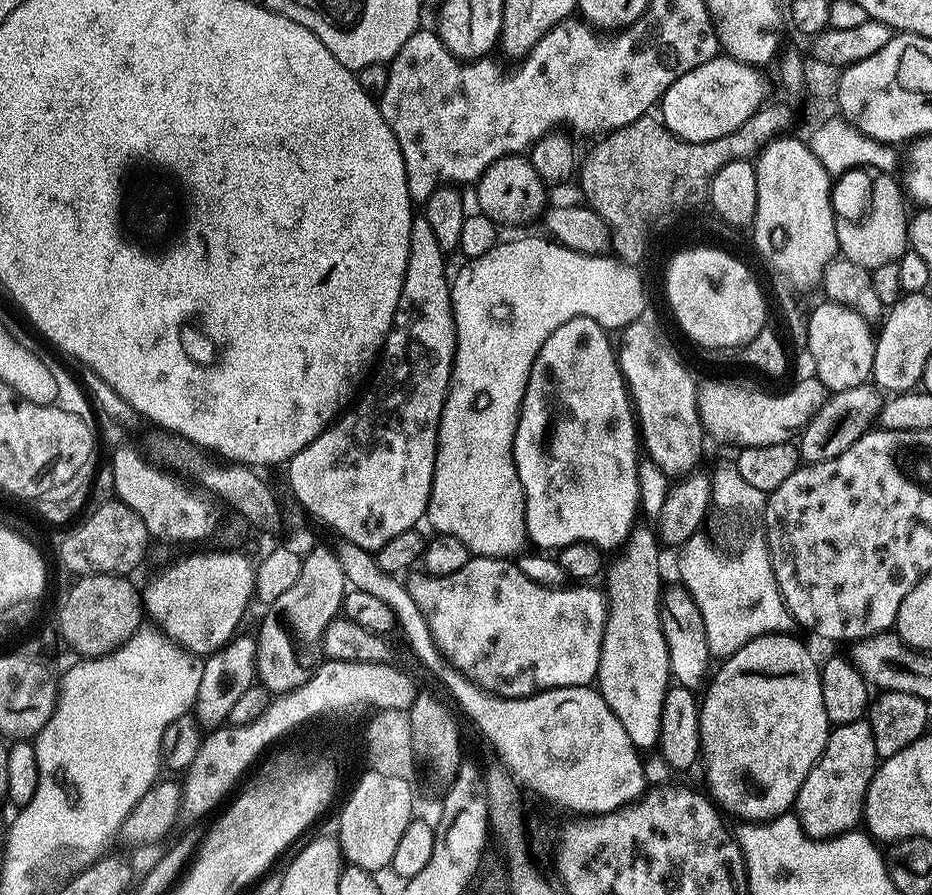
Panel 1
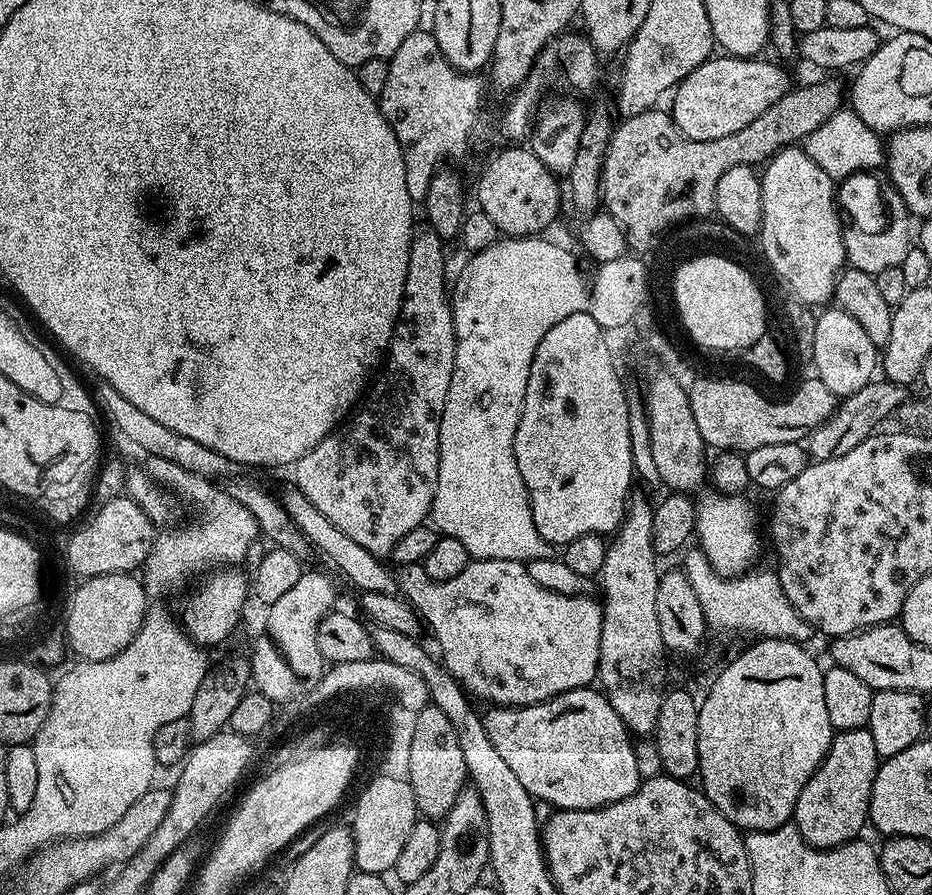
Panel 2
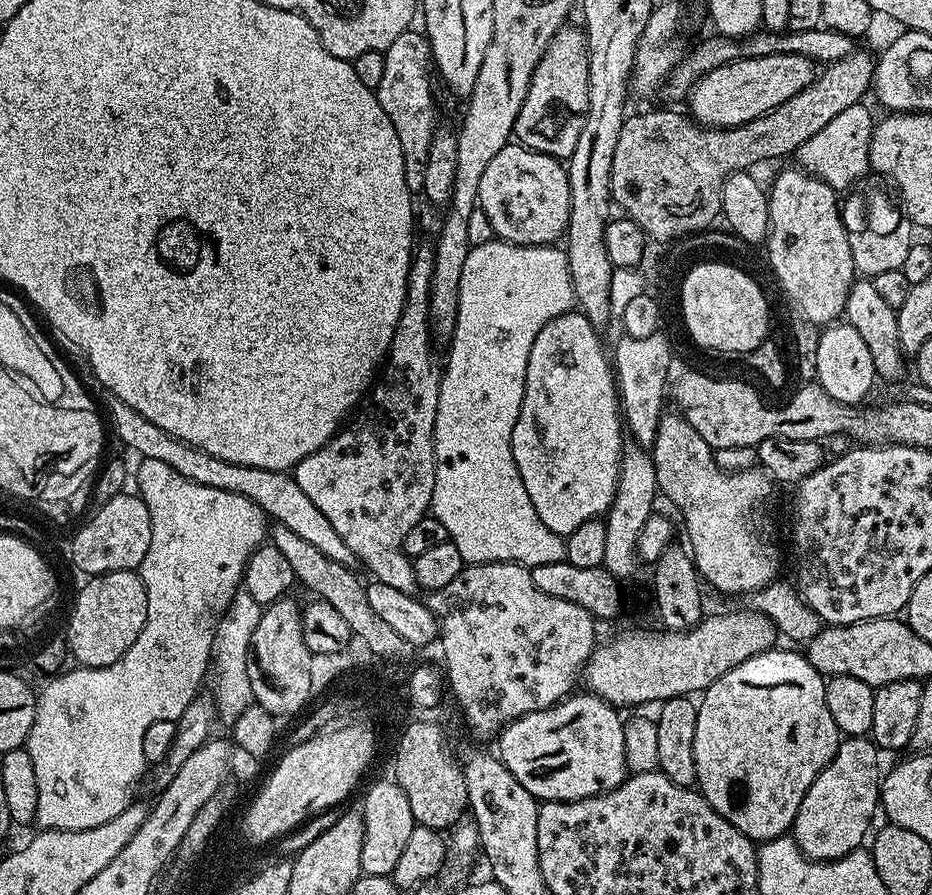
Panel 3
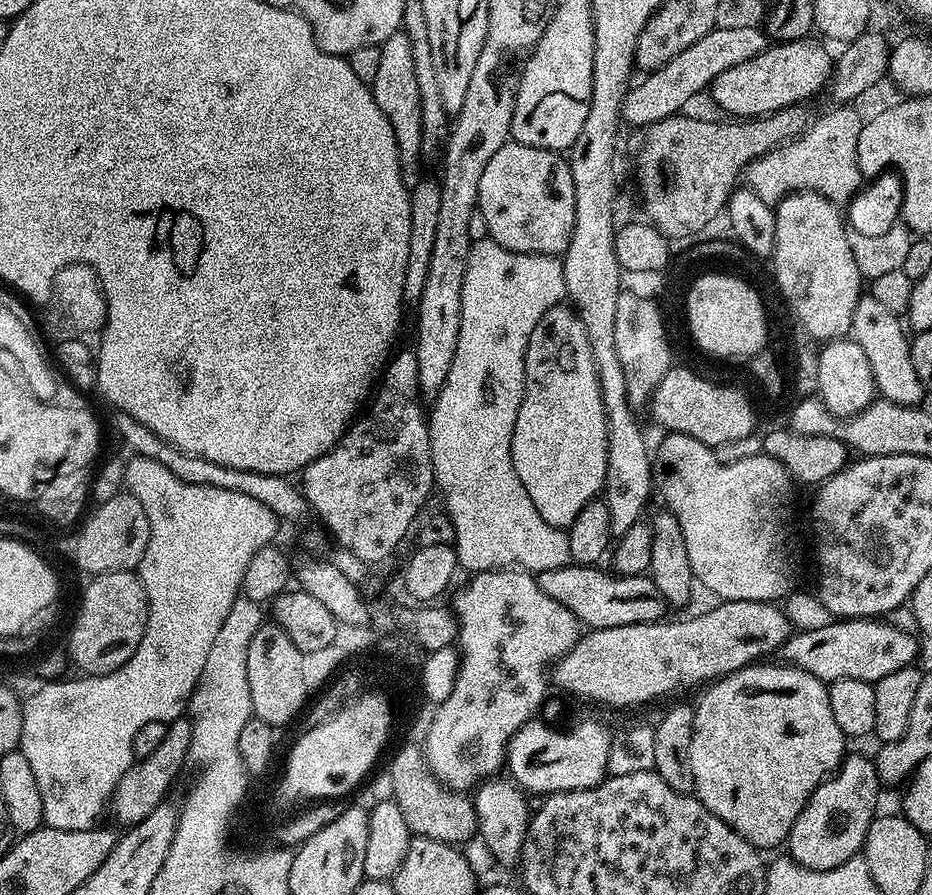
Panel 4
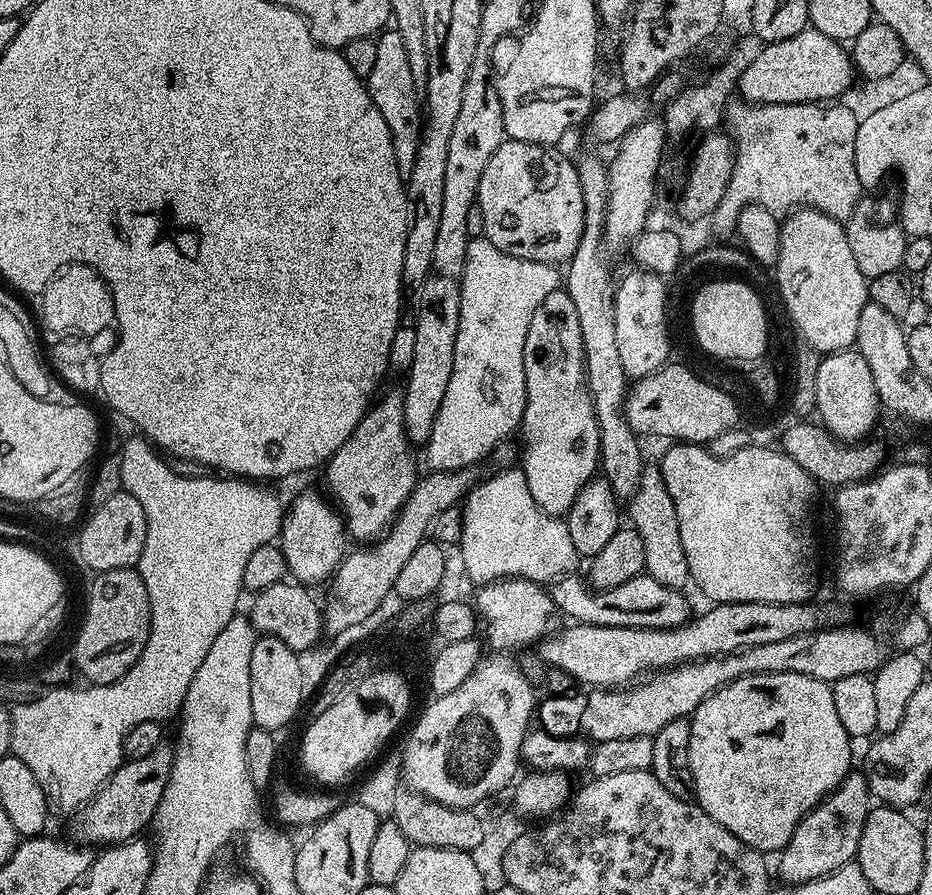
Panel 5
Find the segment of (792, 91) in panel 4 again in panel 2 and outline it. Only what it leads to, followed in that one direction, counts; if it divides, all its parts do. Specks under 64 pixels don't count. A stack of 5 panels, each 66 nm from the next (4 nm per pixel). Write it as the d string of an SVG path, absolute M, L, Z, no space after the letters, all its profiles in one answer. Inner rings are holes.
M716 54L702 66L695 68L686 79L676 85L670 96L670 101L672 100L670 115L676 124L676 129L686 138L695 140L726 138L726 134L734 134L742 130L742 126L750 126L750 122L754 122L758 114L766 114L766 110L770 110L774 102L778 102L788 93L790 84L788 84L787 74L778 65L762 59Z

